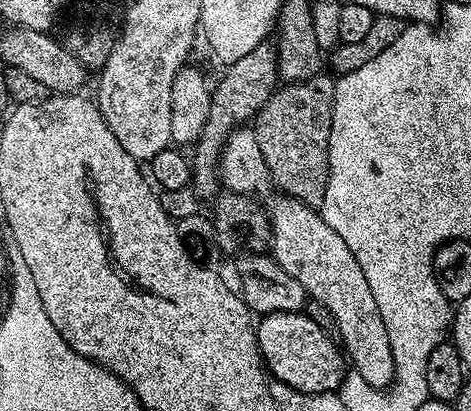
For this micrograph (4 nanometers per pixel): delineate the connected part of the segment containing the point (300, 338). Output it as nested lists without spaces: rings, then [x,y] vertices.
[[[267,312],[257,322],[256,332],[258,350],[262,352],[265,368],[273,380],[288,383],[288,387],[305,393],[319,395],[333,394],[342,386],[342,380],[348,372],[348,361],[339,342],[312,323],[305,312]]]

